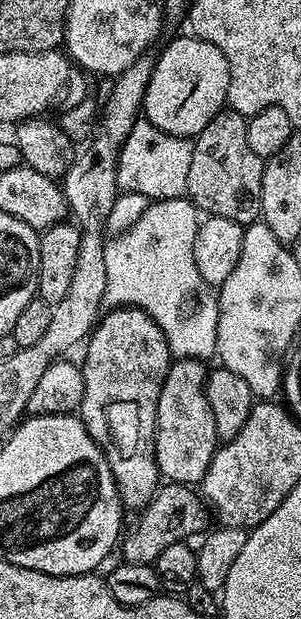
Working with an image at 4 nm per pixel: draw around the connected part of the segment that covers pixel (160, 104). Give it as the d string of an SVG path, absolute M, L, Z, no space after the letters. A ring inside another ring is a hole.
M193 35L185 36L168 42L162 54L157 54L152 79L148 79L142 100L142 113L160 131L193 139L226 105L230 68L220 47L212 47L212 43Z

